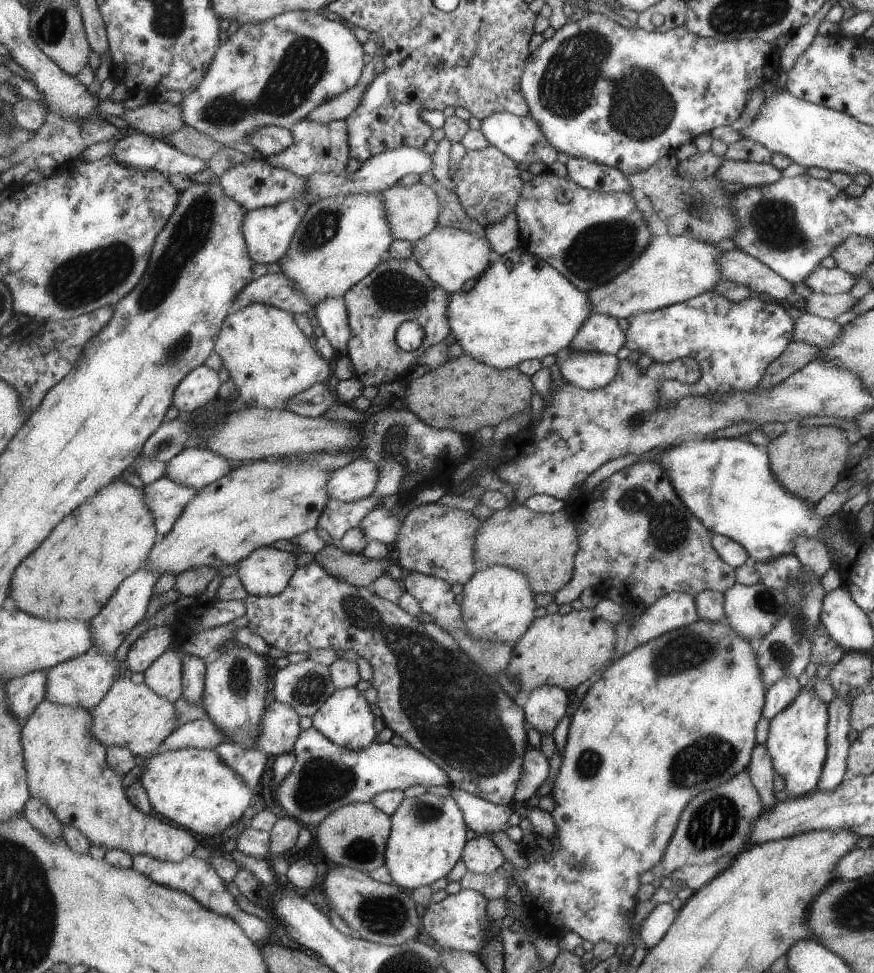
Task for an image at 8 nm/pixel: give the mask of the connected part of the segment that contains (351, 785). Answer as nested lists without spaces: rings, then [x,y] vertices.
[[[314,725],[299,736],[295,744],[296,754],[295,768],[291,770],[289,778],[283,780],[283,784],[276,790],[277,803],[290,817],[298,819],[308,828],[318,828],[333,812],[339,808],[353,803],[372,802],[381,792],[391,790],[407,791],[413,785],[422,785],[426,788],[433,786],[451,787],[451,778],[446,770],[441,768],[425,756],[423,752],[413,746],[393,746],[393,744],[381,744],[374,742],[369,748],[363,750],[350,750],[335,744],[326,738]]]

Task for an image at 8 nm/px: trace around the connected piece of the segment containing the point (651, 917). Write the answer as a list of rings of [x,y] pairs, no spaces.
[[[667,907],[655,909],[639,923],[639,938],[644,944],[645,951],[648,951],[655,944],[658,944],[666,932],[670,929],[670,925],[677,919],[678,912],[670,910]]]

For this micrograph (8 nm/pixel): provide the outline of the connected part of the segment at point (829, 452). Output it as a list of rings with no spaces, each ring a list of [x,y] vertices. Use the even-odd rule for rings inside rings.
[[[792,426],[773,438],[764,449],[770,461],[770,469],[783,488],[815,504],[821,496],[829,494],[833,484],[839,480],[843,464],[849,460],[843,442],[845,430],[837,430],[835,426]]]

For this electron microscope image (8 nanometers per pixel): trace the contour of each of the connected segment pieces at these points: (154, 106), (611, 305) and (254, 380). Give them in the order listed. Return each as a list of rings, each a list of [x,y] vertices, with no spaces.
[[[152,98],[148,104],[135,110],[127,110],[122,118],[126,120],[127,126],[131,126],[136,132],[162,138],[185,125],[181,112],[183,110],[179,105],[169,102],[161,104]]]
[[[680,235],[654,236],[646,250],[631,264],[627,272],[611,280],[609,284],[593,288],[588,293],[591,296],[591,304],[595,304],[594,313],[627,319],[630,315],[635,315],[635,312],[655,311],[714,290],[715,284],[719,284],[719,280],[722,279],[722,271],[719,270],[721,260],[722,252],[715,245]]]
[[[264,303],[251,304],[233,313],[225,320],[215,341],[215,350],[223,358],[224,368],[229,370],[236,385],[238,397],[250,407],[284,410],[285,404],[295,396],[306,392],[315,384],[327,383],[333,375],[333,365],[319,354],[314,339],[305,336],[297,326],[297,319],[287,310]]]

